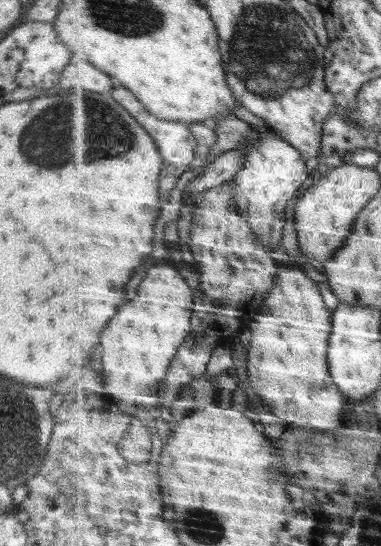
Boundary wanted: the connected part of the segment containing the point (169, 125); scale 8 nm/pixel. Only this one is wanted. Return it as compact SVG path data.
M117 86L113 90L113 97L118 102L127 107L129 111L145 126L147 131L155 138L155 141L159 145L160 154L163 155L165 163L163 166L163 177L161 178L162 190L162 206L165 207L171 201L172 191L176 188L180 176L189 170L196 158L196 149L198 148L198 138L195 137L194 130L191 129L189 123L182 121L164 120L155 114L152 114L151 110L144 106L144 103L136 96L136 93L124 86Z

